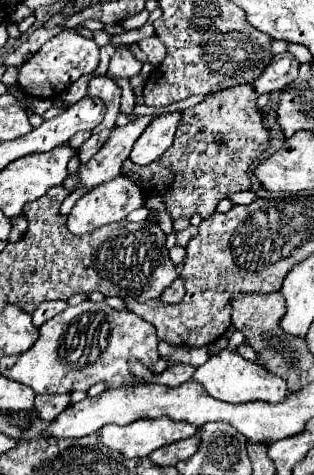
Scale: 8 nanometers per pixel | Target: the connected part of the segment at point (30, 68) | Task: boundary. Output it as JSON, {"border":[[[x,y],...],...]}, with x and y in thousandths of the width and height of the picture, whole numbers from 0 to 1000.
{"border":[[[197,63],[178,72],[166,84],[153,84],[96,126],[83,126],[64,139],[64,168],[57,177],[115,206],[172,206],[210,194],[236,168],[248,168],[261,156],[299,152],[312,139],[312,109],[318,101],[306,97],[299,84],[261,80],[242,63]]]}

